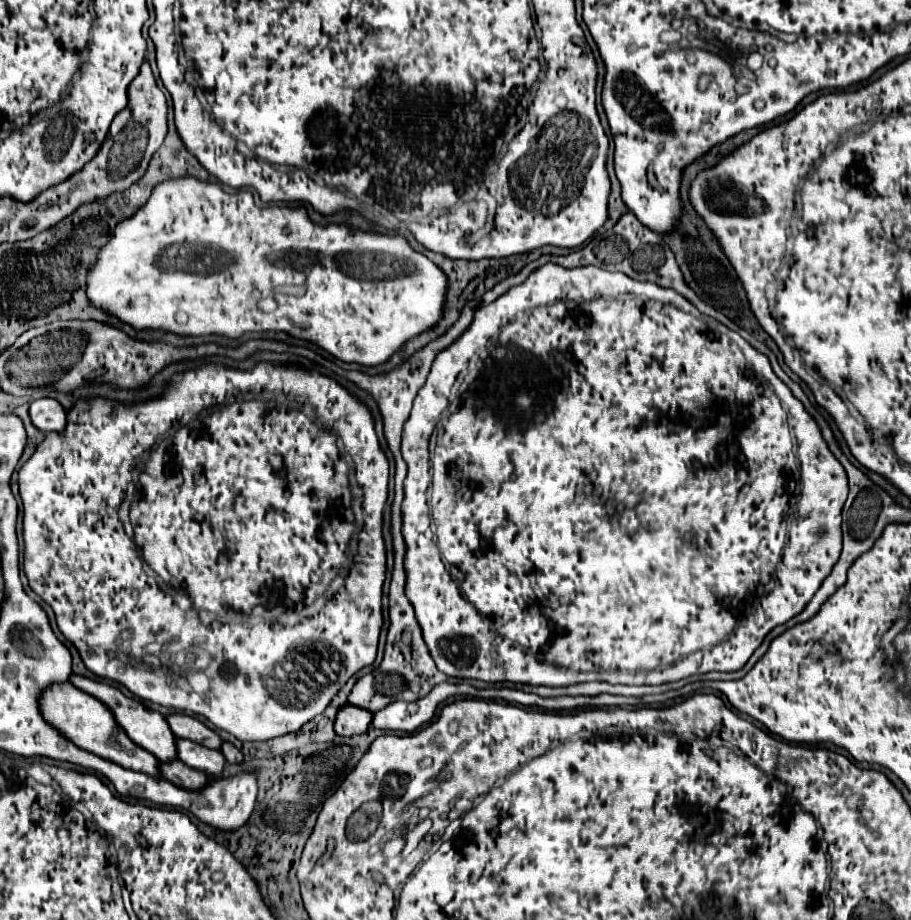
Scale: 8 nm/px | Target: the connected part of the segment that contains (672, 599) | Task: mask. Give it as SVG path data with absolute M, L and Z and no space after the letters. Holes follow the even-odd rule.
M545 264L539 270L535 270L523 284L511 288L505 296L501 296L493 304L481 306L475 312L475 320L469 326L469 330L453 346L449 346L445 352L437 354L427 382L419 390L419 394L413 402L411 418L403 426L401 454L403 454L403 460L407 462L407 478L403 484L405 498L401 504L401 514L403 514L401 532L405 538L405 546L407 546L407 552L405 552L405 574L407 574L405 596L415 610L415 616L417 616L417 622L423 630L423 640L429 648L429 654L433 656L437 668L443 674L447 674L451 678L475 678L475 680L483 680L483 682L491 684L501 682L517 682L519 684L521 682L521 684L533 684L533 686L571 686L571 684L579 684L579 682L601 680L601 682L609 682L609 684L637 684L639 686L639 684L677 682L681 678L687 678L693 674L705 674L705 672L713 672L713 670L735 672L747 664L751 654L759 648L763 638L775 626L785 624L787 620L797 616L809 604L813 594L819 590L821 582L829 576L831 568L835 566L835 562L841 554L841 536L843 536L841 534L841 508L843 508L843 502L845 502L849 492L845 470L835 460L835 456L829 452L815 420L805 412L803 404L793 398L791 390L773 374L767 356L753 350L737 332L730 330L723 324L713 322L711 318L705 318L703 314L699 314L697 308L689 306L689 312L683 312L681 310L683 300L685 298L679 296L675 290L667 290L667 288L655 286L651 282L637 282L637 280L631 280L629 276L625 276L621 272L607 272L607 270L601 270L597 266L583 266L583 268L571 268L569 270L569 268L563 268L557 264ZM443 410L445 410L445 416L441 418L441 426L439 426L439 434L437 434L437 448L433 452L433 466L431 466L429 440ZM793 452L796 452L797 455L801 484L799 484L797 464L795 464ZM427 502L431 506L435 532L431 532L431 528L429 528L429 506L427 506Z

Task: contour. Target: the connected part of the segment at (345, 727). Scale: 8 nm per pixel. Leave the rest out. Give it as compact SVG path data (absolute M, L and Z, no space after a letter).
M345 704L345 706L341 706L341 710L337 712L337 718L335 718L335 734L339 734L339 736L365 734L371 724L371 718L373 718L371 712Z

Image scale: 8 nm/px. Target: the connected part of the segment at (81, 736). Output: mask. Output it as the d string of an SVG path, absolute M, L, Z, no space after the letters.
M63 682L63 684L51 684L49 688L45 688L45 692L41 692L41 696L39 696L39 710L41 710L41 716L45 718L45 722L51 724L53 728L57 728L57 732L61 730L61 734L67 740L71 740L75 746L79 746L87 752L93 752L101 758L113 760L113 762L121 764L123 768L159 776L157 758L151 756L149 752L145 752L143 748L135 746L127 738L127 734L117 726L113 714L97 698L77 690L73 684Z

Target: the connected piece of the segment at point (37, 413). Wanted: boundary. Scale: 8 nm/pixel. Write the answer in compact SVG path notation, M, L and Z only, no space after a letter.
M49 398L35 400L29 406L29 416L33 426L43 434L49 434L49 432L61 434L65 430L65 410L57 400L49 400Z

